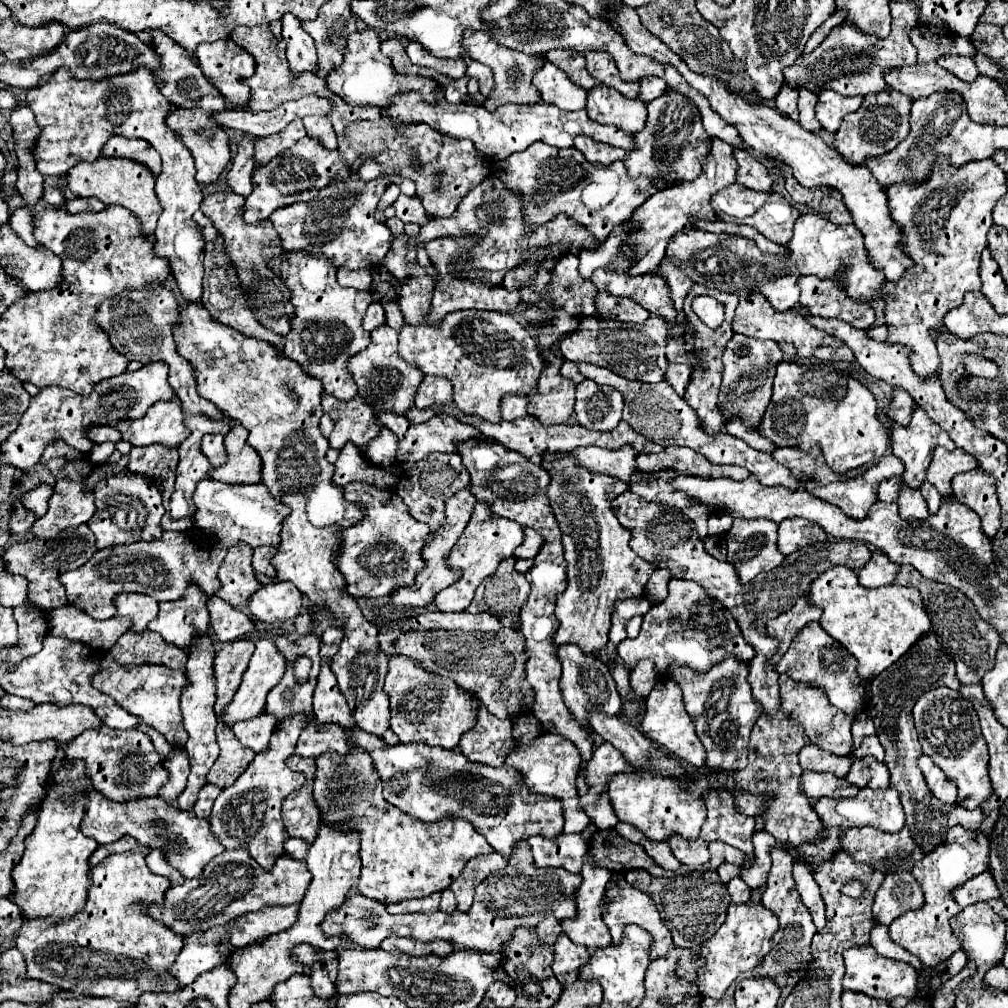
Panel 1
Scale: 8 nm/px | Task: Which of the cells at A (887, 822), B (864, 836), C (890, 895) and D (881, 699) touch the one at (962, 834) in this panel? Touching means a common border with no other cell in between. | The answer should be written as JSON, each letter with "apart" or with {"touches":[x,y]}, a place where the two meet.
{"A":"apart","B":{"touches":[916,862]},"C":{"touches":[922,899]},"D":{"touches":[949,829]}}

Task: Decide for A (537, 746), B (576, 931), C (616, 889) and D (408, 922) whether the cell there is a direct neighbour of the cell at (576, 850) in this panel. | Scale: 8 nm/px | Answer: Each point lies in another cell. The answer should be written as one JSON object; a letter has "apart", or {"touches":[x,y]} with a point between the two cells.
{"A":{"touches":[572,832]},"B":{"touches":[582,860]},"C":"apart","D":{"touches":[546,866]}}

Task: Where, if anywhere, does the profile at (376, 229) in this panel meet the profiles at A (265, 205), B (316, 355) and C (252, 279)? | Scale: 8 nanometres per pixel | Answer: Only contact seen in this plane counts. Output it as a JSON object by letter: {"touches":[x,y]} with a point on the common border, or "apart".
{"A":{"touches":[290,204]},"B":{"touches":[315,254]},"C":{"touches":[277,234]}}

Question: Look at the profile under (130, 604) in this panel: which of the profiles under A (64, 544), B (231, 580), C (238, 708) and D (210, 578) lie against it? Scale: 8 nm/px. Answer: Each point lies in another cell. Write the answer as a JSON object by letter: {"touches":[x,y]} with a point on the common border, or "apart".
{"A":"apart","B":"apart","C":"apart","D":{"touches":[132,592]}}

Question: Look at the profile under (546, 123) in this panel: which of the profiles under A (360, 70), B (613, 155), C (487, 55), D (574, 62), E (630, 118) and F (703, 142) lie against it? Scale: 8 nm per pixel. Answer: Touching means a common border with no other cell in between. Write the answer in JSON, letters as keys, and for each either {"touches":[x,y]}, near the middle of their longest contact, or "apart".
{"A":{"touches":[418,97]},"B":{"touches":[599,141]},"C":{"touches":[509,103]},"D":"apart","E":{"touches":[607,124]},"F":{"touches":[632,143]}}

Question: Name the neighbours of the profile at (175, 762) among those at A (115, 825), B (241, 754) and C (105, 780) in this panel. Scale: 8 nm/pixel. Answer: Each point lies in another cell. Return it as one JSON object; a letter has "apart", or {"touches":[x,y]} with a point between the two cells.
{"A":{"touches":[163,798]},"B":"apart","C":{"touches":[168,776]}}

